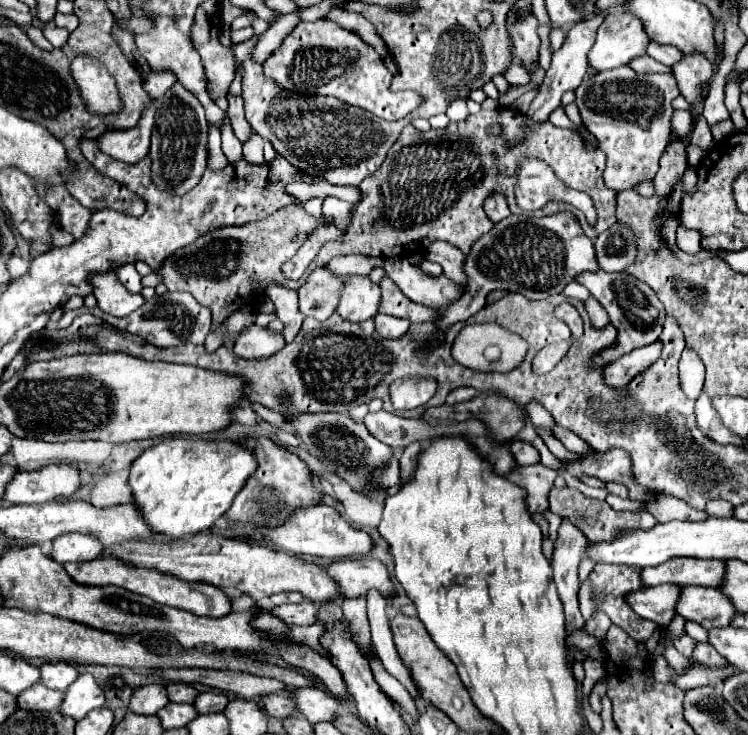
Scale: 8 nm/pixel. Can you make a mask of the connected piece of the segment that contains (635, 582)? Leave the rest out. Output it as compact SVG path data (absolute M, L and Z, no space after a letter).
M598 563L598 565L592 569L592 573L588 575L588 579L580 585L580 591L578 591L580 611L582 611L584 619L588 621L596 611L602 611L602 613L606 613L606 615L610 617L610 621L612 621L614 625L618 625L620 629L624 629L632 639L636 639L638 643L646 643L646 641L652 637L652 633L658 629L658 625L652 623L652 621L646 621L646 619L638 617L638 615L630 609L630 605L628 605L628 601L626 601L628 593L632 593L632 591L644 587L644 583L642 583L642 579L640 579L640 571L642 571L640 567Z

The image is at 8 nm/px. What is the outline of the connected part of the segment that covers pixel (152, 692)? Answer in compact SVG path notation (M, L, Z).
M152 683L132 693L128 709L138 715L156 715L156 711L160 711L166 703L168 703L166 687L160 683Z

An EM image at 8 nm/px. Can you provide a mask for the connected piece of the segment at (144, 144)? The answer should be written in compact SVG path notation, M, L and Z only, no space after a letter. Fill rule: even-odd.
M150 97L150 103L142 111L136 127L106 131L100 137L100 147L104 149L104 153L108 153L120 161L126 161L126 163L136 163L144 155L148 155L150 133L152 133L152 125L154 125L154 113L156 113L156 105L154 105L154 99Z

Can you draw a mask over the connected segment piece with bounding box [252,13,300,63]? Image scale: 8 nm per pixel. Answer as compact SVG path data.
M296 13L282 15L266 33L262 33L258 37L258 43L252 51L252 59L256 63L264 63L268 59L268 55L272 55L272 51L276 51L276 47L280 47L284 35L288 35L288 31L292 31L292 27L296 27L298 21L300 19L298 19Z

